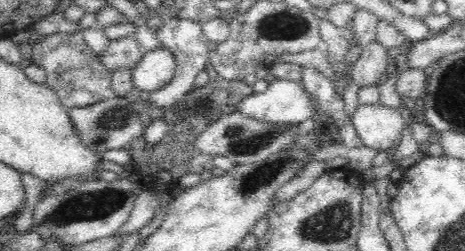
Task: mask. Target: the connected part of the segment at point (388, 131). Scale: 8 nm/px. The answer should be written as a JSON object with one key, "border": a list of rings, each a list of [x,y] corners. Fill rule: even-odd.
{"border":[[[381,103],[359,104],[353,119],[355,131],[363,144],[377,150],[392,151],[406,128],[403,116],[396,109]]]}

